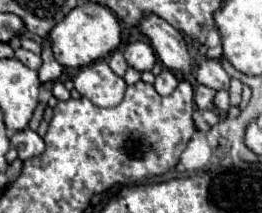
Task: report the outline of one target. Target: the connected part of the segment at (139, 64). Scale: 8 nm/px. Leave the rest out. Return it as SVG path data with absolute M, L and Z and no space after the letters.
M134 41L124 49L124 57L128 61L130 67L134 67L136 71L150 71L156 63L156 55L152 45L142 43L142 41Z

